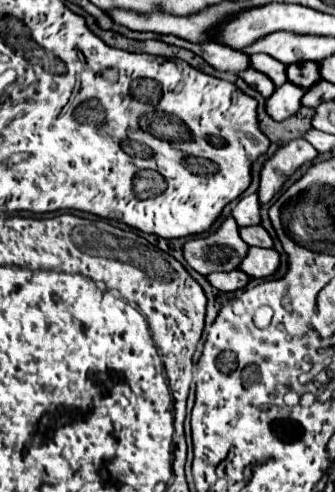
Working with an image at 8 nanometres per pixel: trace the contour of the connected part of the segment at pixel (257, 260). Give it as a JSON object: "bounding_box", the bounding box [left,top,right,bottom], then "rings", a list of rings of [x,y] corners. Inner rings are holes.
{"bounding_box":[239,247,279,277],"rings":[[[251,247],[239,269],[249,277],[271,277],[279,267],[279,253],[273,249]]]}

